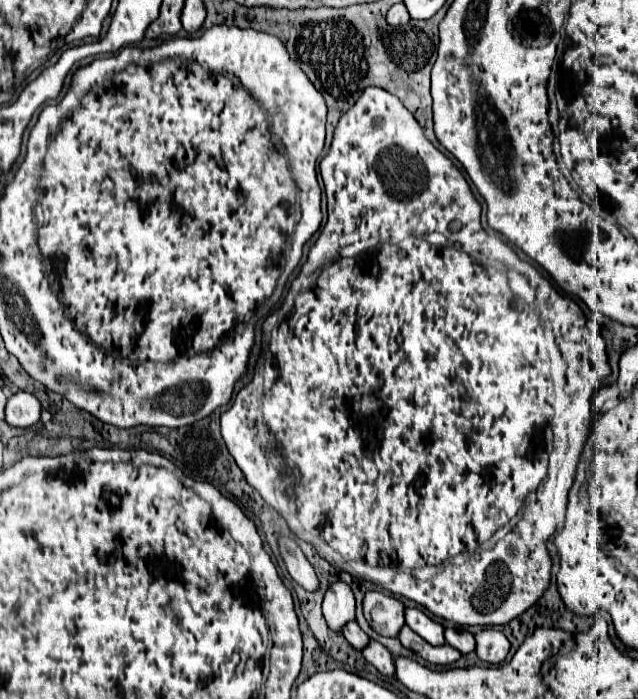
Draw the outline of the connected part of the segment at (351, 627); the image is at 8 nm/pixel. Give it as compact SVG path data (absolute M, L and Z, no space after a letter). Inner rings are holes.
M357 622L347 624L347 626L345 626L343 636L345 636L345 638L347 638L347 642L349 642L351 646L355 646L357 650L363 650L363 648L369 644L369 636L359 628L359 624L357 624Z

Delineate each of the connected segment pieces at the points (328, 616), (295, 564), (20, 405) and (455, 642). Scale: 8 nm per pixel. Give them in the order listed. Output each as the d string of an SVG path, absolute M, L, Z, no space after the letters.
M335 582L325 594L323 600L323 616L329 628L341 634L343 626L355 620L355 596L345 582Z
M279 538L279 550L281 550L281 556L287 564L287 570L289 570L291 578L299 586L303 586L307 592L319 590L319 578L317 578L313 566L309 564L309 560L303 556L301 548L297 548L295 540Z
M17 392L9 398L7 402L7 422L15 428L29 428L35 422L39 422L39 414L41 414L41 404L39 400L29 394L29 392Z
M447 628L445 630L445 640L449 646L457 648L461 654L469 654L475 650L475 638L471 632L467 630L459 630L459 628Z

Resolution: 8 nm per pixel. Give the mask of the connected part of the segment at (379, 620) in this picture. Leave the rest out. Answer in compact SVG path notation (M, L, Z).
M367 592L363 598L363 612L371 628L381 636L397 638L405 626L405 604L383 592Z

